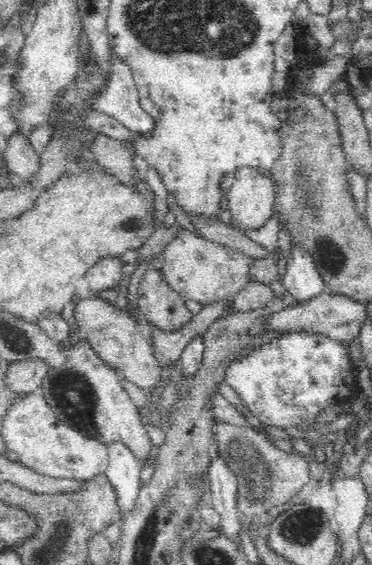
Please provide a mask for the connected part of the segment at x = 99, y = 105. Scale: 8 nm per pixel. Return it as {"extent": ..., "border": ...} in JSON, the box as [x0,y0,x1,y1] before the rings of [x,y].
{"extent":[89,56,155,135],"border":[[[113,56],[113,73],[107,83],[93,98],[89,98],[91,109],[117,118],[128,128],[130,135],[153,133],[155,120],[140,106],[137,83],[131,70]]]}

